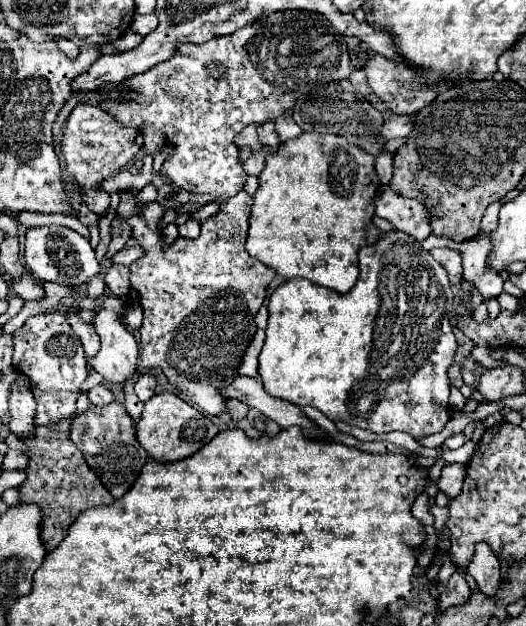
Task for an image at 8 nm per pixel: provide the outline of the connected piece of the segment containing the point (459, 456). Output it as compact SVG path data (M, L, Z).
M467 441L459 450L449 450L443 458L445 458L445 462L461 462L461 464L467 464L471 460L471 454L473 454L475 448L477 448L477 443Z

